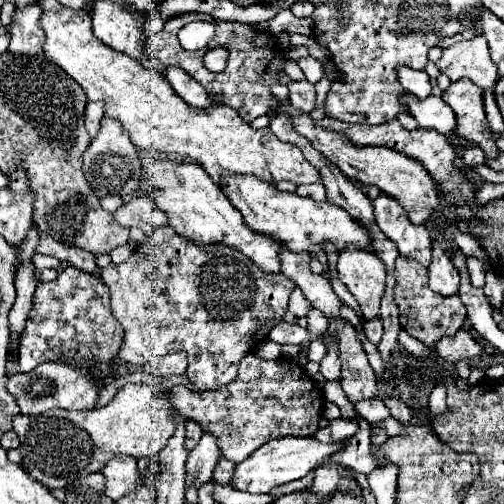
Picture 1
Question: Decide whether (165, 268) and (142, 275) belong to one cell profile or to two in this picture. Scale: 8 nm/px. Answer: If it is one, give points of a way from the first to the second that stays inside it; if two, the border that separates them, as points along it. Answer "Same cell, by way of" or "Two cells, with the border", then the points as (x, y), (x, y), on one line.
Same cell, by way of (161, 265), (153, 263)

